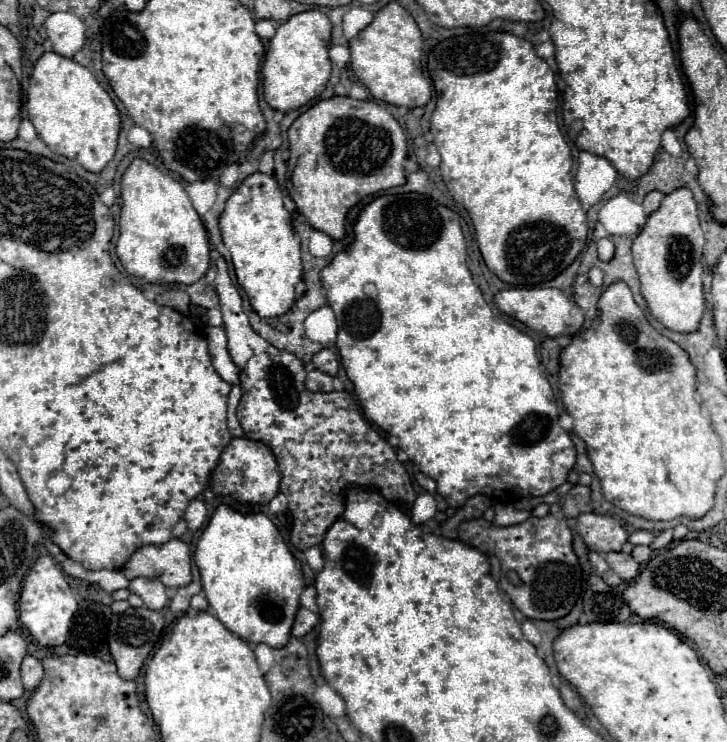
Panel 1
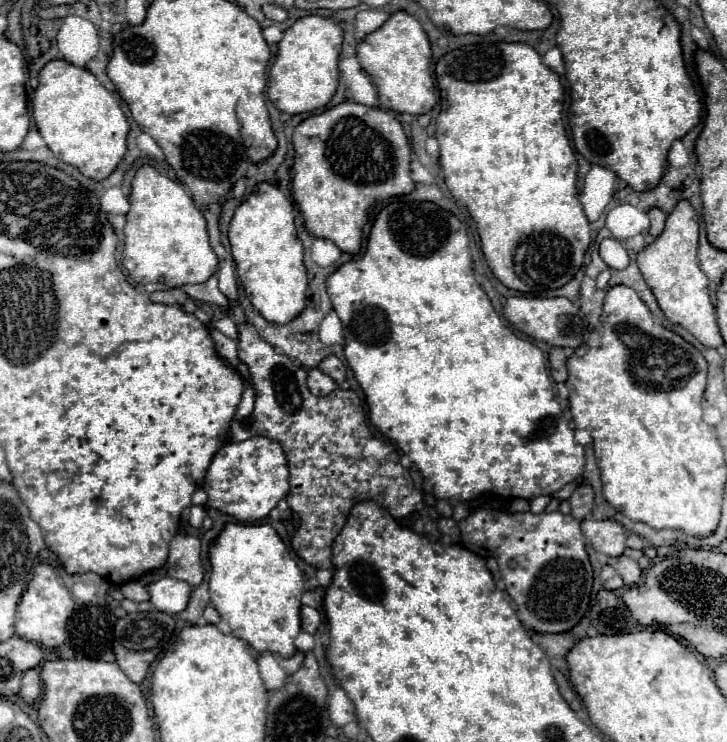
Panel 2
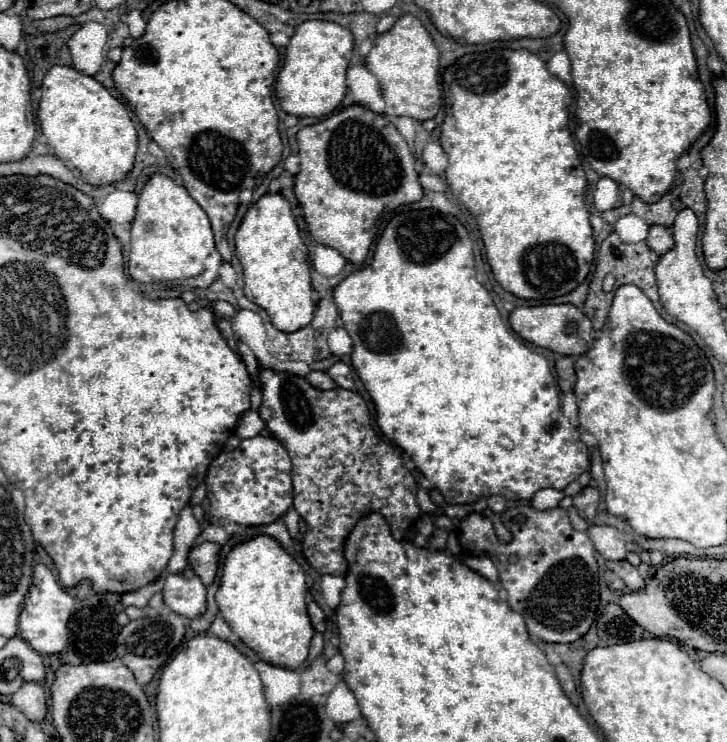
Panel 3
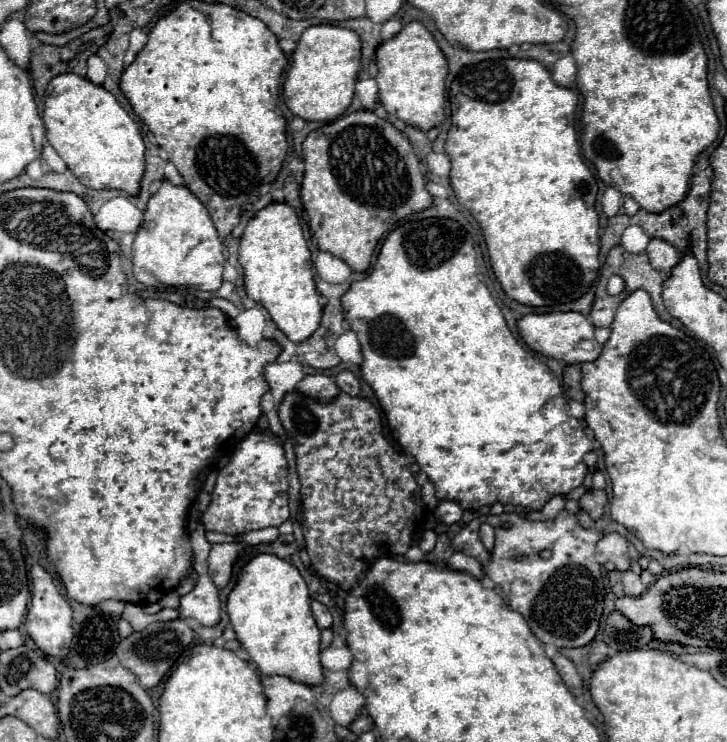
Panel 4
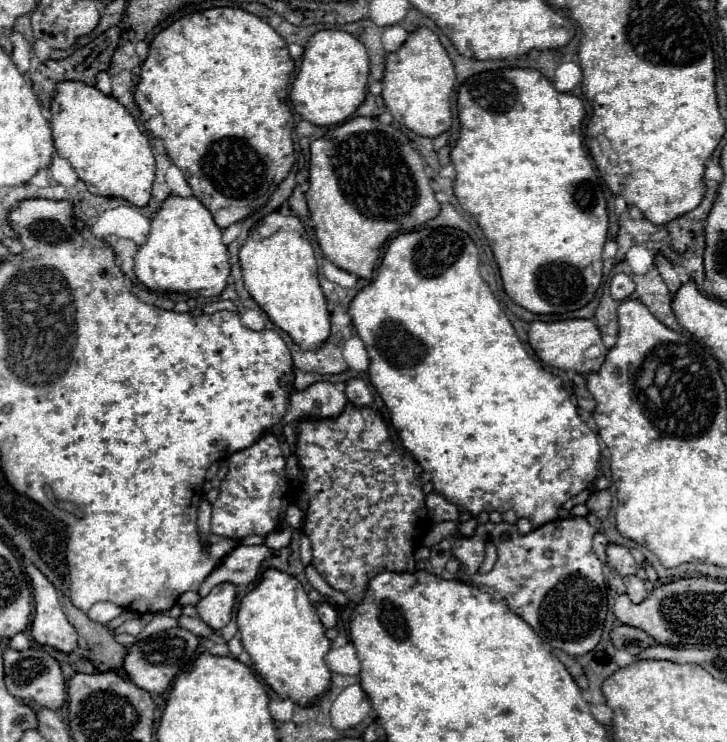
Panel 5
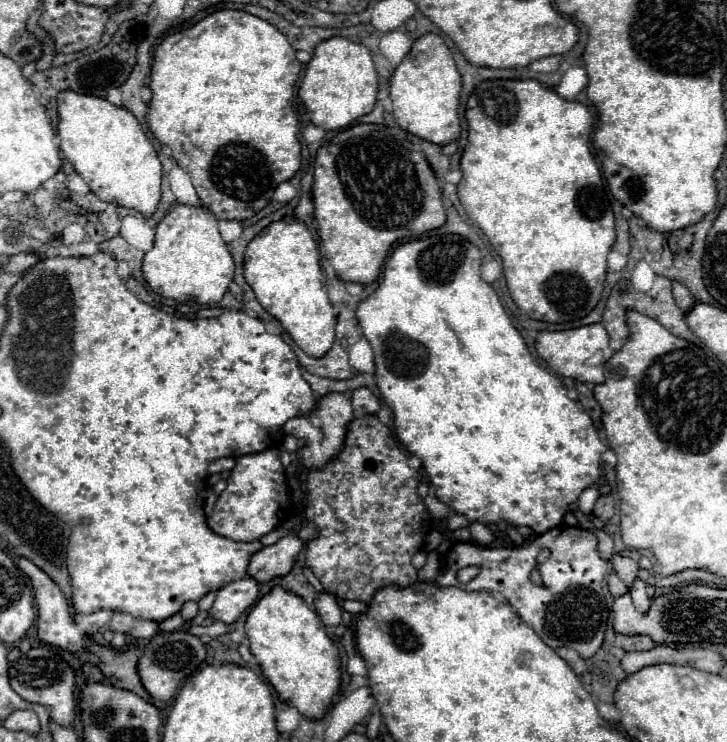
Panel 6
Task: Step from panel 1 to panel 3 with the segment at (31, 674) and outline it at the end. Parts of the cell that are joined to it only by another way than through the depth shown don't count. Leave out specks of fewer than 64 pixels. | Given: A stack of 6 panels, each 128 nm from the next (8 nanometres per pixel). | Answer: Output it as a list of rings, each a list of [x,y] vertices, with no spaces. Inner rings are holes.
[[[26,682],[14,696],[12,704],[24,712],[26,718],[38,722],[46,716],[46,694],[42,684]]]

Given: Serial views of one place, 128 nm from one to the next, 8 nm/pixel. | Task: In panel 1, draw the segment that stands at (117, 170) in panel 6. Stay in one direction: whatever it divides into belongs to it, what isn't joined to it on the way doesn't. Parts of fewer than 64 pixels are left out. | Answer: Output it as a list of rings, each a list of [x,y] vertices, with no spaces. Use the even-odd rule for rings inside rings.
[[[46,52],[38,58],[26,92],[26,108],[38,136],[56,154],[76,158],[88,172],[100,172],[112,160],[120,132],[118,110],[94,74],[72,58],[56,52]]]

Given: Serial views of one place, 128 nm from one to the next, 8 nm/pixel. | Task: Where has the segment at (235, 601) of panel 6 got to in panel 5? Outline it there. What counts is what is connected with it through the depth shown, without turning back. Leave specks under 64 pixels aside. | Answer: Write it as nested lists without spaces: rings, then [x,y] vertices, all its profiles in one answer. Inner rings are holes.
[[[218,584],[210,590],[208,596],[204,596],[198,604],[198,616],[214,630],[220,630],[230,622],[230,612],[234,608],[236,600],[236,588],[232,584]]]

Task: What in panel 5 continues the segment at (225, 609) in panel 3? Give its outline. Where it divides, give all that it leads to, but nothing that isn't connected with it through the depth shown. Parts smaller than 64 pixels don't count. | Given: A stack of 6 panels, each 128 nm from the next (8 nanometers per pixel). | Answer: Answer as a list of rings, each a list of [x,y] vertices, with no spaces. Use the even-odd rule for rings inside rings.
[[[266,568],[260,584],[240,600],[236,624],[242,636],[242,648],[250,654],[256,672],[278,696],[308,706],[310,700],[326,692],[330,670],[324,654],[330,650],[330,642],[298,578],[276,568]]]

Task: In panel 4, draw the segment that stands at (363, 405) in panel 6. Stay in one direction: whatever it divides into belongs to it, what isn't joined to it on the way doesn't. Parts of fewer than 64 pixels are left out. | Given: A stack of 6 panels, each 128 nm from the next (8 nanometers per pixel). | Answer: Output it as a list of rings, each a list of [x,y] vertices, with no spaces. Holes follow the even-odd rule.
[[[350,370],[338,372],[338,374],[334,376],[334,380],[336,380],[336,384],[338,384],[338,388],[340,388],[342,392],[346,392],[346,394],[350,394],[350,396],[358,396],[360,384],[358,384],[358,378],[356,378]]]

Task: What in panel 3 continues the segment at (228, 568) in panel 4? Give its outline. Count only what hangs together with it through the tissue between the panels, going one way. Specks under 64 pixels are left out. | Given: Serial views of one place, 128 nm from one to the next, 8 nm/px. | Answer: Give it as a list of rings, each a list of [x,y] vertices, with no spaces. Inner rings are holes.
[[[202,542],[198,546],[192,546],[188,552],[188,566],[194,570],[194,574],[202,580],[204,586],[210,586],[216,576],[218,552],[220,546],[212,542]]]

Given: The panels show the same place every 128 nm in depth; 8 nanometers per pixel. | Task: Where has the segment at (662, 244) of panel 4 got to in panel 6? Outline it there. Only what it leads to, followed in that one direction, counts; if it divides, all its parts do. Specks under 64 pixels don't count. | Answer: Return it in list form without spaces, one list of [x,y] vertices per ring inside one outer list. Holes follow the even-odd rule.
[[[672,282],[672,292],[674,292],[674,300],[676,300],[676,304],[678,304],[678,308],[680,310],[688,310],[692,304],[694,304],[694,296],[690,294],[690,290],[684,286],[684,284],[680,284],[680,282]]]

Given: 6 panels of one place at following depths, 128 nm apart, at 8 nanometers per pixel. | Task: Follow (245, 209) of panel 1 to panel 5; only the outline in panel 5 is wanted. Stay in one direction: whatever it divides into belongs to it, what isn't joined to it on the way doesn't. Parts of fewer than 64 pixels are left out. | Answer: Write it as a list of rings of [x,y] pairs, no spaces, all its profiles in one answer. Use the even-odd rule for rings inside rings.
[[[276,210],[264,216],[240,248],[240,266],[246,290],[276,326],[290,334],[300,348],[312,350],[324,344],[330,336],[330,314],[318,284],[314,250],[294,214]]]

